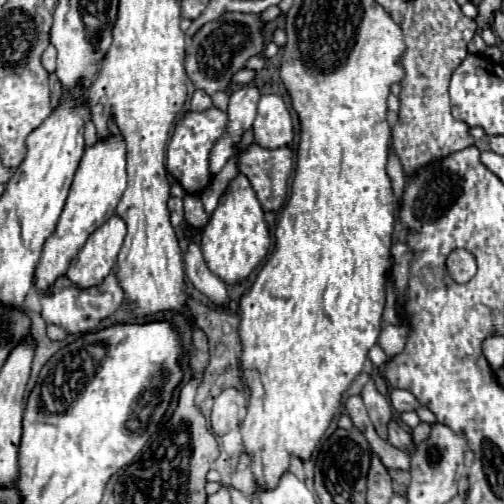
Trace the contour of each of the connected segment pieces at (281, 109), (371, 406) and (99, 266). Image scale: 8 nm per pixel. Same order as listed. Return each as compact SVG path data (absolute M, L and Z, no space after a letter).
M266 94L258 102L258 116L254 120L254 142L264 148L280 148L292 142L294 126L284 100L276 94Z
M370 380L364 390L362 390L362 398L364 398L364 404L368 408L368 416L378 432L378 436L382 440L386 440L386 428L392 420L392 412L390 412L390 404L388 400L374 388L374 380Z
M112 216L102 224L96 232L92 232L72 260L68 268L68 278L80 288L92 288L102 284L102 280L116 266L116 256L120 252L122 240L126 236L126 224L122 224L120 216Z

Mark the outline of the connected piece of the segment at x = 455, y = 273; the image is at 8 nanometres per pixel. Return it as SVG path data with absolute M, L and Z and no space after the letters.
M452 250L446 258L446 266L450 276L456 282L468 282L476 274L476 260L468 250Z

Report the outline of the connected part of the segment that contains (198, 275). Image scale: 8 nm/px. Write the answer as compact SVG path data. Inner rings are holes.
M190 242L186 254L184 254L184 264L186 264L186 276L190 278L190 282L202 292L206 294L212 303L221 307L223 311L231 314L232 312L224 307L224 303L228 300L228 292L226 292L226 284L214 276L202 256L202 250L198 244Z

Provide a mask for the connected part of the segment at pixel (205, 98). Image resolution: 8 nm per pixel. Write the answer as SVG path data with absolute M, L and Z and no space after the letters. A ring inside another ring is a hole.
M196 90L194 96L192 96L192 102L190 102L190 110L198 110L198 112L202 112L202 110L208 110L210 106L212 106L210 96L208 96L206 92L202 92L202 90Z

